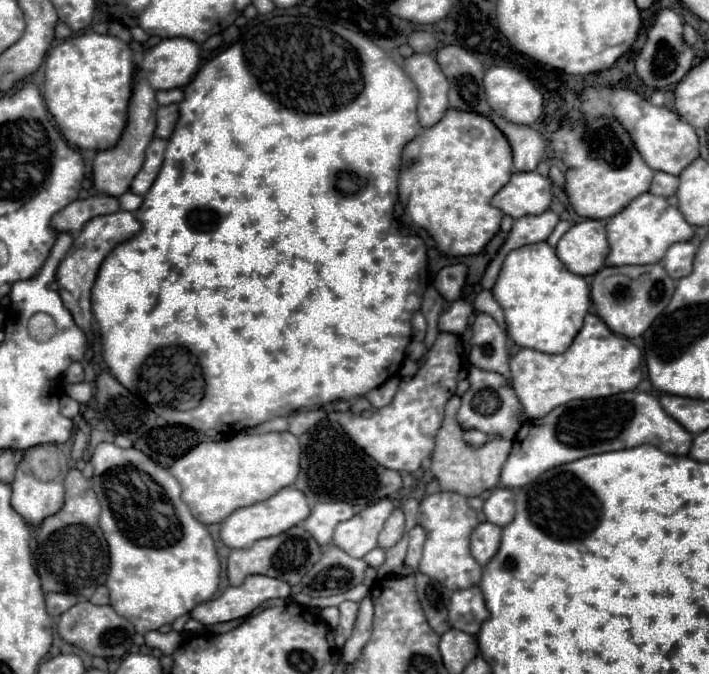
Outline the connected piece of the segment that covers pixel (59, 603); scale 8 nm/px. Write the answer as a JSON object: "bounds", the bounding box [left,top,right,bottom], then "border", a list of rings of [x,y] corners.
{"bounds":[45,593,79,617],"border":[[[47,593],[45,603],[47,603],[47,613],[57,617],[65,613],[69,607],[73,607],[79,599],[75,595],[63,595],[63,593]]]}

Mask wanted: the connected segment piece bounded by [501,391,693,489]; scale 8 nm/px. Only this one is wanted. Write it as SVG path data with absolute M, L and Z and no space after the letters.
M627 391L593 401L569 401L553 409L549 415L525 421L513 439L513 451L503 465L501 483L509 489L525 487L543 471L577 461L587 455L631 449L639 445L655 445L671 455L687 455L693 435L663 411L655 395Z

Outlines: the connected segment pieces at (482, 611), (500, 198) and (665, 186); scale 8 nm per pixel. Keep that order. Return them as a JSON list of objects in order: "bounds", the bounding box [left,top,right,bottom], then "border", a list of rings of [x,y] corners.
[{"bounds":[449,587,489,635],"border":[[[469,587],[455,591],[449,605],[449,623],[459,631],[477,635],[481,623],[489,617],[483,595],[479,587]]]},{"bounds":[491,171,551,219],"border":[[[531,171],[513,173],[511,181],[491,199],[491,205],[513,219],[519,219],[523,215],[541,215],[549,209],[551,199],[551,181]]]},{"bounds":[649,171,679,197],"border":[[[657,171],[655,177],[653,177],[653,183],[651,183],[649,193],[653,193],[653,195],[661,195],[661,197],[669,197],[669,195],[675,195],[677,187],[679,187],[679,179],[677,179],[675,175]]]}]

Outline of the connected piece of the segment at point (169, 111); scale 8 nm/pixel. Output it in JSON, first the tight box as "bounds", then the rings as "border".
{"bounds":[155,105,179,139],"border":[[[167,105],[167,107],[159,107],[157,109],[157,129],[155,129],[155,137],[157,139],[169,139],[175,123],[179,117],[179,109],[177,105]]]}

